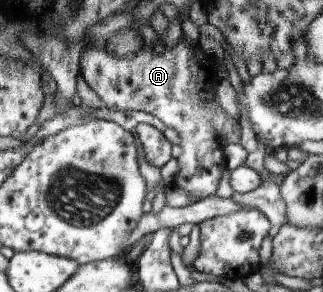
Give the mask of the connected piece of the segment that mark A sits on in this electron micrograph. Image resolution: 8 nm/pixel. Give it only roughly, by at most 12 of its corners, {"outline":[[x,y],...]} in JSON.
{"outline":[[91,45],[80,74],[114,112],[151,113],[178,133],[174,187],[215,195],[228,168],[200,51]]}

